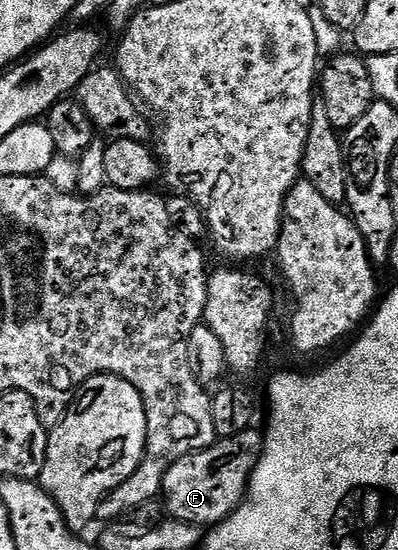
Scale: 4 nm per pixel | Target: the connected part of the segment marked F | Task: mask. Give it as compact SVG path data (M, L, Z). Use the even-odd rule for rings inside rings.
M258 427L246 428L236 436L216 439L209 448L201 448L171 462L163 479L161 499L170 519L214 526L232 516L243 503L247 485L263 452L264 433Z

